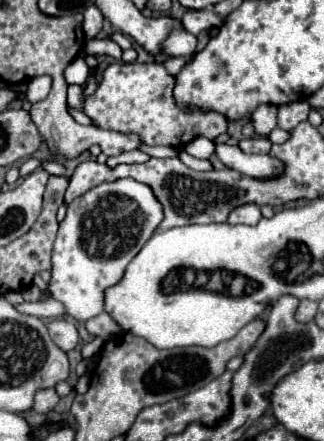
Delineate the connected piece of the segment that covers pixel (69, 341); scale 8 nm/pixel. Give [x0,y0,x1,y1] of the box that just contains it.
[48,319,78,351]

